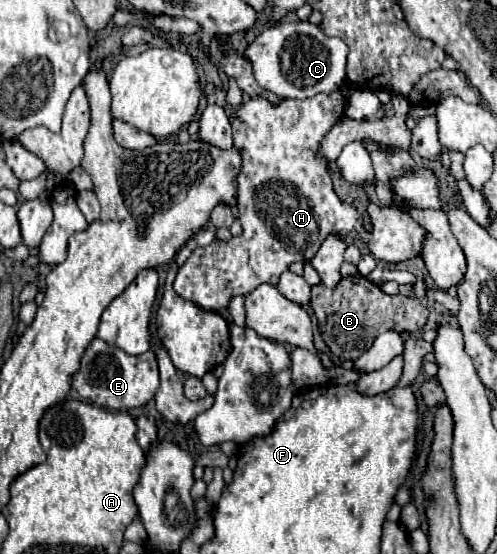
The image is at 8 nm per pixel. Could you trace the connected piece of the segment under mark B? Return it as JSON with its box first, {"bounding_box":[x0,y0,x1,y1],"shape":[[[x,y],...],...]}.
{"bounding_box":[311,275,429,363],"shape":[[[363,275],[345,277],[335,289],[329,289],[323,283],[313,287],[311,307],[319,321],[321,337],[339,363],[361,357],[383,331],[395,329],[399,333],[419,333],[429,315],[419,301],[405,295],[387,295]]]}

